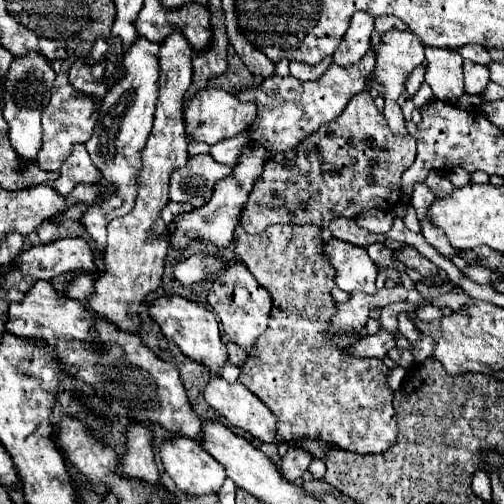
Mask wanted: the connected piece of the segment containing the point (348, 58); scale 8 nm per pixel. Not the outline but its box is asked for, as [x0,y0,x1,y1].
[334,11,374,65]

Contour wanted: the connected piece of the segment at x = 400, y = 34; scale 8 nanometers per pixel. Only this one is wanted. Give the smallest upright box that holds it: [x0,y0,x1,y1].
[368,31,424,133]

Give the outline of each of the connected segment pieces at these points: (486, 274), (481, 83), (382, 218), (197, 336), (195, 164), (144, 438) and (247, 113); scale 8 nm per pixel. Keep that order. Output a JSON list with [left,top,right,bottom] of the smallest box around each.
[[460,267,502,285],[464,61,490,95],[356,211,394,233],[150,295,228,375],[170,155,232,207],[118,423,158,487],[184,87,256,145]]

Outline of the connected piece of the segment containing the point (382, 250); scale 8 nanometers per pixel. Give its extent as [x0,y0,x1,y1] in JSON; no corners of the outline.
[367,243,406,271]

